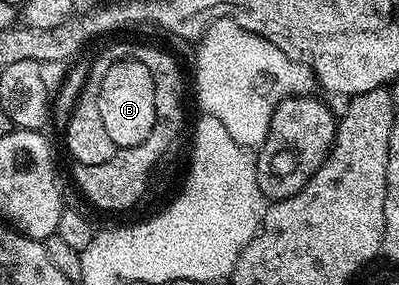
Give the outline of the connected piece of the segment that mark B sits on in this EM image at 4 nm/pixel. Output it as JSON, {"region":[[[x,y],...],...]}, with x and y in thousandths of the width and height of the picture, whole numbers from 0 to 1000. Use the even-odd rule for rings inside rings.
{"region":[[[328,207],[283,225],[256,277],[248,396],[258,411],[258,453],[268,453],[268,481],[278,481],[286,519],[336,516],[368,495],[388,439],[388,284],[378,284],[366,232]]]}

